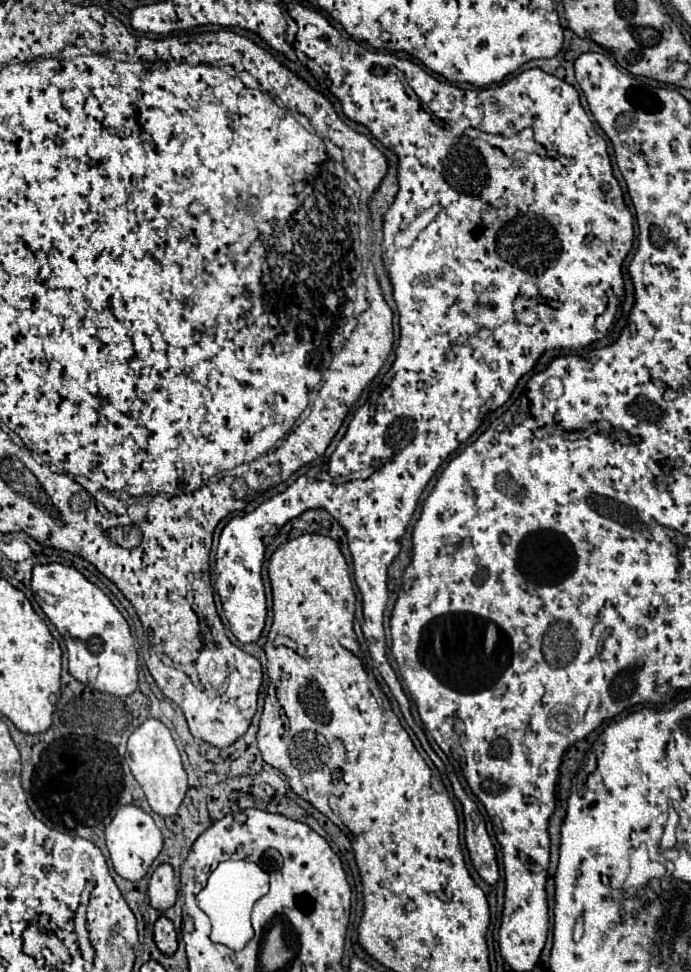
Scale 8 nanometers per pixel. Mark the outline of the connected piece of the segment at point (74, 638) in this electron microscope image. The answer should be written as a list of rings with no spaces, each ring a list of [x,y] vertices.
[[[61,563],[35,565],[31,589],[49,621],[61,631],[61,635],[65,635],[69,673],[93,689],[119,697],[131,695],[137,689],[137,645],[125,617],[111,599],[75,567]]]

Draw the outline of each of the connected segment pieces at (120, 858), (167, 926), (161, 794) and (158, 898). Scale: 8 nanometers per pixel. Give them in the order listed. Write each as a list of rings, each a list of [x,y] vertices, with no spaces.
[[[123,805],[117,811],[113,821],[105,829],[105,839],[107,839],[107,849],[109,849],[115,871],[129,881],[139,881],[141,877],[145,877],[147,869],[151,867],[151,863],[157,859],[157,855],[163,849],[163,837],[153,817],[135,805]]]
[[[165,915],[155,921],[155,943],[165,955],[173,955],[177,951],[177,933],[171,919]]]
[[[147,719],[141,723],[127,741],[127,761],[133,777],[143,787],[151,809],[163,817],[175,815],[187,791],[187,773],[183,769],[181,755],[171,737],[171,731],[159,719]]]
[[[161,863],[149,881],[149,901],[155,909],[169,909],[178,896],[178,884],[175,883],[173,867],[169,863]]]

